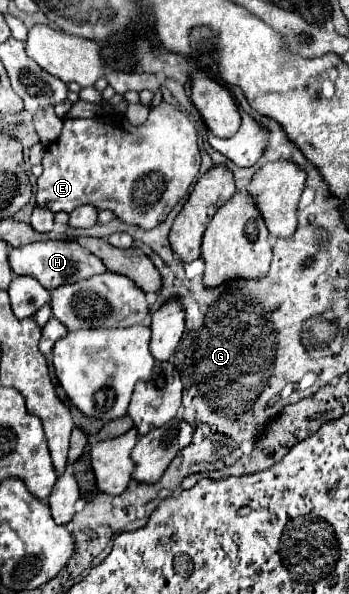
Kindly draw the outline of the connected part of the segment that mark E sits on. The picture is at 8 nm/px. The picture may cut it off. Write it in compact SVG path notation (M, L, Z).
M169 103L151 107L149 119L133 127L121 113L101 115L93 119L63 119L61 135L51 143L43 157L43 173L37 179L37 207L47 207L51 213L71 213L79 205L93 205L95 209L109 209L113 215L141 229L153 229L163 223L169 211L185 197L199 173L199 147L195 125Z

